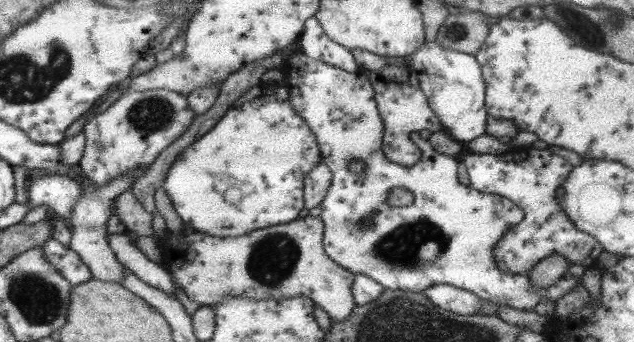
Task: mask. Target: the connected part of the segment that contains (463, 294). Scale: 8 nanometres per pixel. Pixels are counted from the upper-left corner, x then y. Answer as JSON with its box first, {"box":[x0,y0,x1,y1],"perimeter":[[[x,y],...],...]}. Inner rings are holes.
{"box":[426,285,481,315],"perimeter":[[[434,285],[426,289],[426,296],[432,304],[456,312],[456,314],[476,315],[481,308],[481,298],[468,290],[450,285]]]}

